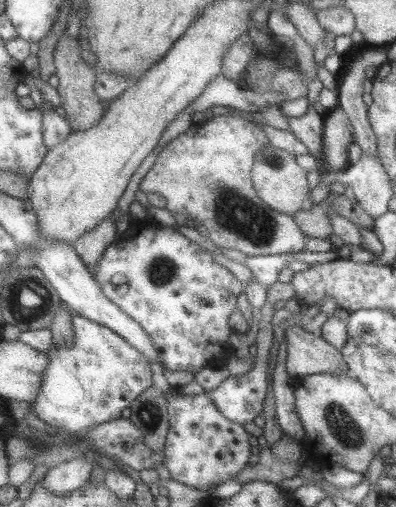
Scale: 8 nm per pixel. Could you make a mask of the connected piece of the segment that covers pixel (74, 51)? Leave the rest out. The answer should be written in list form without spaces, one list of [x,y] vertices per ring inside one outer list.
[[[65,32],[61,39],[57,41],[53,54],[55,75],[59,81],[57,91],[61,100],[60,106],[66,113],[65,121],[68,123],[71,132],[88,130],[96,126],[103,115],[102,105],[100,105],[101,100],[94,93],[96,73],[82,62],[80,53],[82,51],[78,38],[70,38]]]

